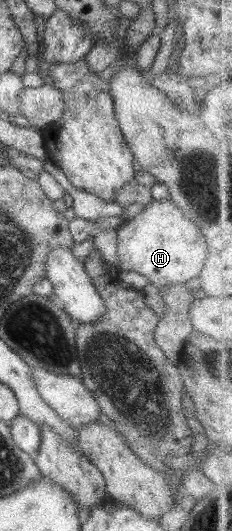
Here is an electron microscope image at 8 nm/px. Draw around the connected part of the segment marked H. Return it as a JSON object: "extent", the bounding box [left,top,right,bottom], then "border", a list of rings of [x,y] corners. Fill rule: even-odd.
{"extent":[116,198,207,288],"border":[[[170,198],[151,200],[134,217],[120,224],[116,234],[120,261],[118,272],[132,271],[141,274],[156,288],[177,284],[194,286],[205,271],[207,242],[204,242],[203,233]]]}

